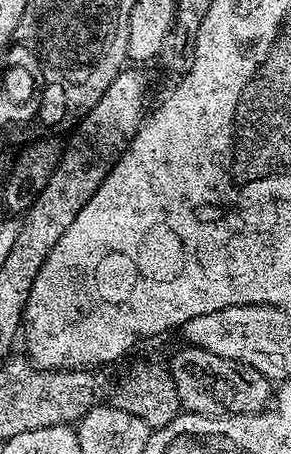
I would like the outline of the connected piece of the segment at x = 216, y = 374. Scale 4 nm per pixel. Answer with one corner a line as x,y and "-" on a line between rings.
181,347
173,357
173,362
167,365
169,374
175,379
175,391
179,391
181,408
187,413
198,413
208,417
230,417
236,413
260,413
272,402
275,396
274,382
259,375
255,367
247,367
238,361
223,359
219,355
211,355
211,351

